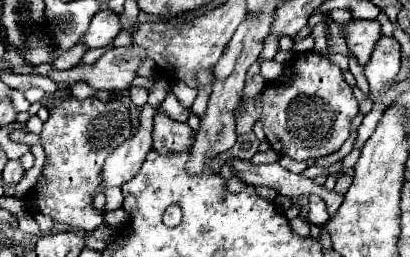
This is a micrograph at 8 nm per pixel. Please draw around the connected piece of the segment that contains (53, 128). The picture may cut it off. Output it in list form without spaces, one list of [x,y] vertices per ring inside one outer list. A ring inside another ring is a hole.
[[[57,97],[49,109],[49,119],[43,123],[41,133],[41,145],[47,151],[47,163],[43,169],[45,185],[35,185],[35,191],[25,197],[27,211],[49,215],[55,221],[83,231],[95,231],[103,223],[103,215],[91,207],[91,195],[97,189],[103,161],[131,135],[133,125],[129,119],[129,109],[119,99],[101,101],[97,97]]]

